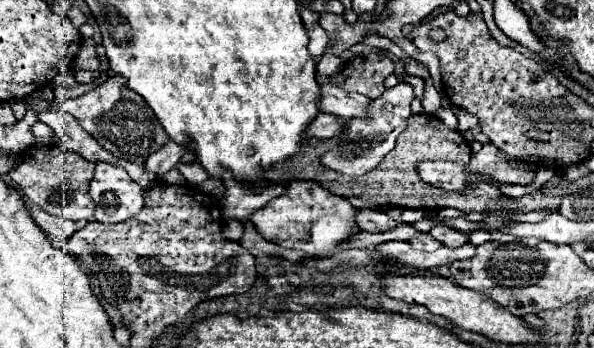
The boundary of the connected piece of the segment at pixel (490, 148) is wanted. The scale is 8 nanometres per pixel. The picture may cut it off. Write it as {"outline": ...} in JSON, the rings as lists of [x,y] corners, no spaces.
{"outline":[[[492,142],[484,144],[484,148],[478,154],[472,154],[468,170],[476,174],[488,174],[498,182],[508,182],[508,184],[530,184],[536,176],[536,170],[524,166],[518,168],[512,166]]]}

